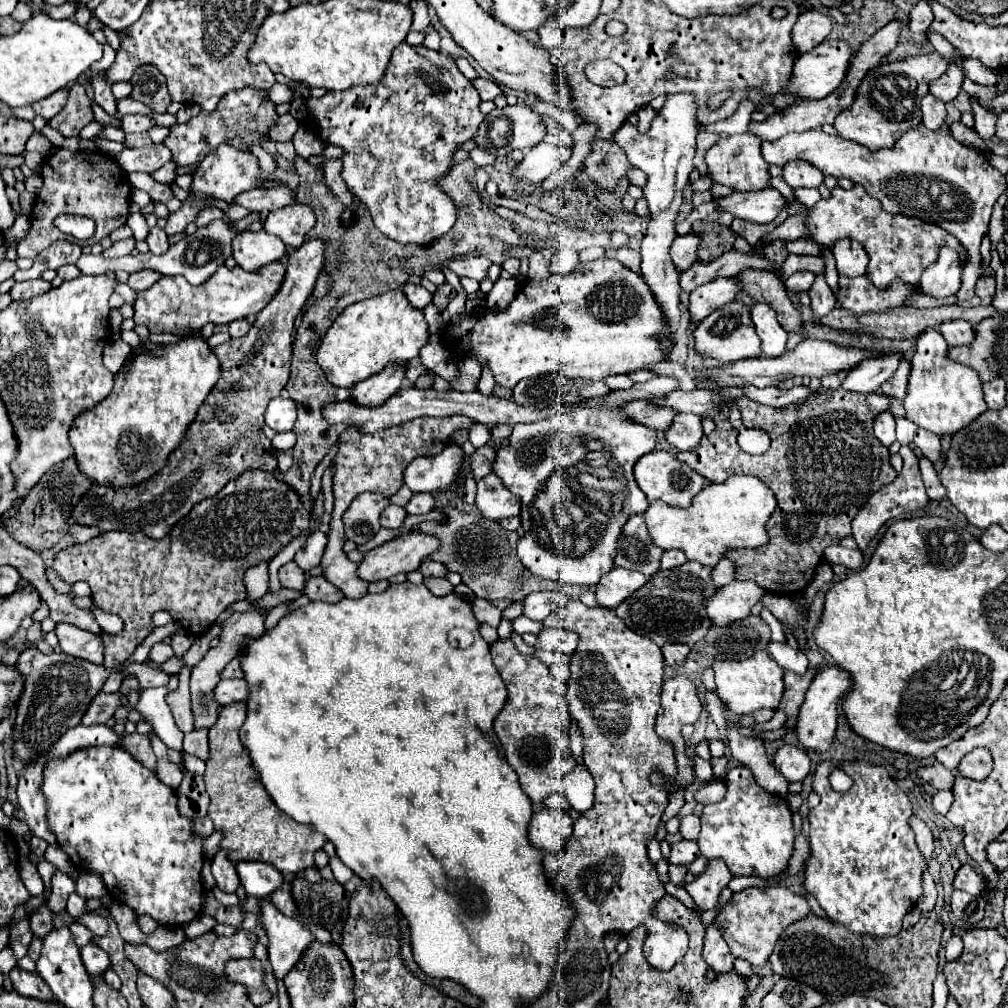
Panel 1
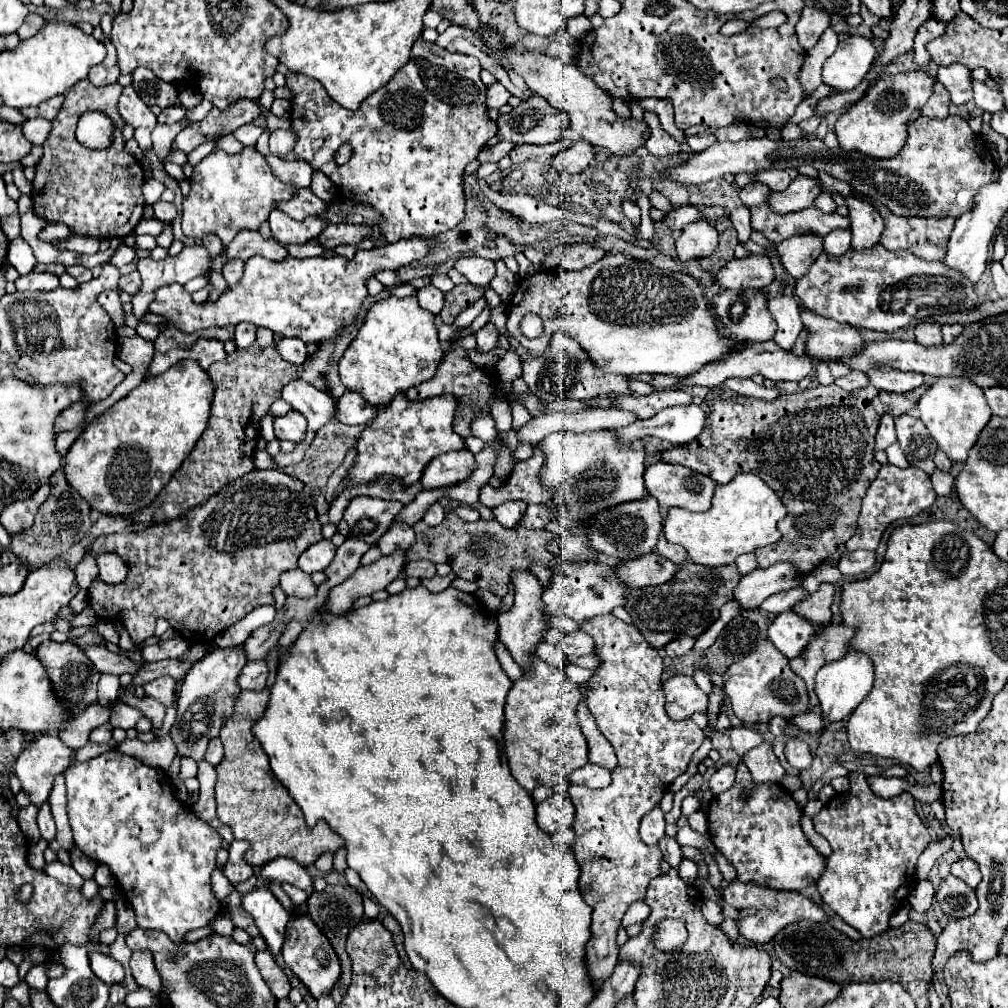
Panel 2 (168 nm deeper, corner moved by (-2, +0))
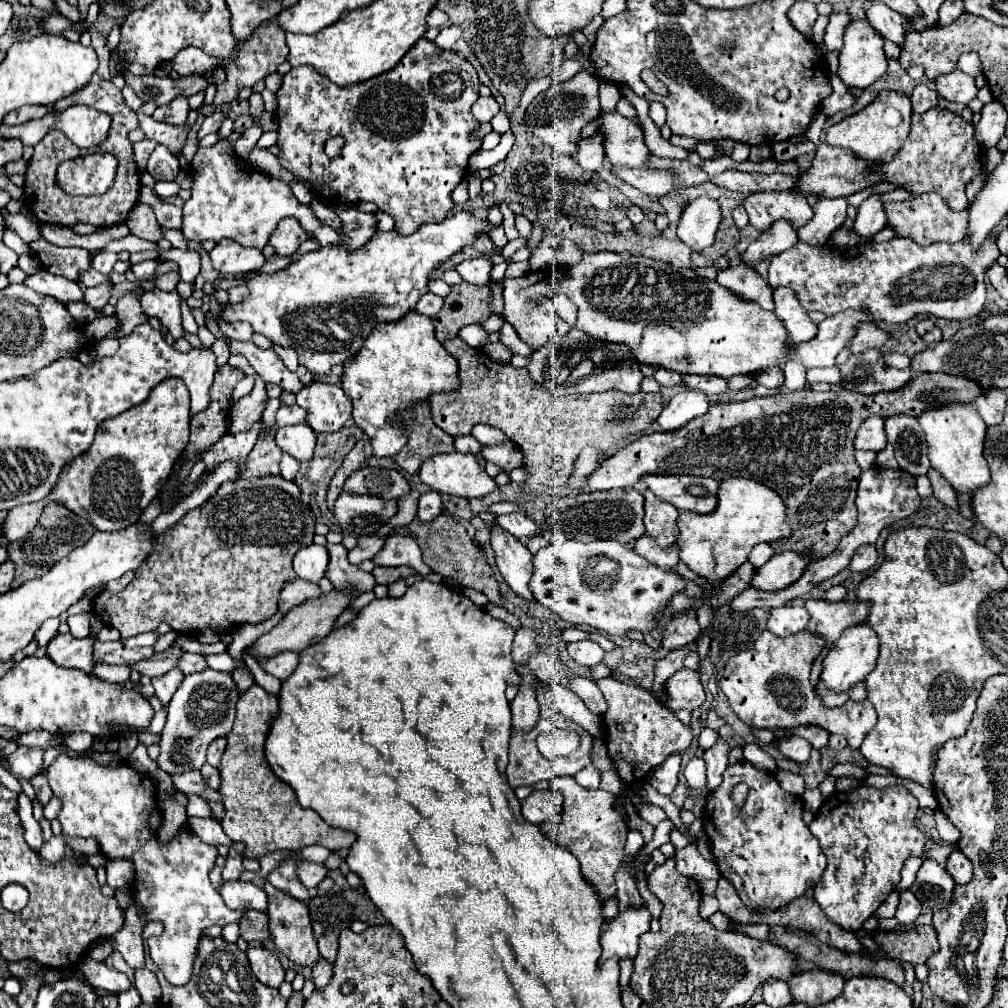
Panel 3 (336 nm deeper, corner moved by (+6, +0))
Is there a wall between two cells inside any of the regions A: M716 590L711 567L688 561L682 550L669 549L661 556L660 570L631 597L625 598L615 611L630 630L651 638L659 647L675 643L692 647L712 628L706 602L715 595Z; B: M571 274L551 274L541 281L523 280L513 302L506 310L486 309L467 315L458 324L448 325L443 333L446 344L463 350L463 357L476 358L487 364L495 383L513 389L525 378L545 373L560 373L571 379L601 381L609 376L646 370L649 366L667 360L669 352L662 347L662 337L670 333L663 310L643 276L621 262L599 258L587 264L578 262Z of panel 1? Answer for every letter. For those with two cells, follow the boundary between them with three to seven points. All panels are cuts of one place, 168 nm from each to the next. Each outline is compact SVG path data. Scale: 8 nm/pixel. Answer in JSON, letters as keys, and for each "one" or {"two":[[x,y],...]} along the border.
{"A":{"two":[[687,561],[673,568],[660,569]]},"B":"one"}

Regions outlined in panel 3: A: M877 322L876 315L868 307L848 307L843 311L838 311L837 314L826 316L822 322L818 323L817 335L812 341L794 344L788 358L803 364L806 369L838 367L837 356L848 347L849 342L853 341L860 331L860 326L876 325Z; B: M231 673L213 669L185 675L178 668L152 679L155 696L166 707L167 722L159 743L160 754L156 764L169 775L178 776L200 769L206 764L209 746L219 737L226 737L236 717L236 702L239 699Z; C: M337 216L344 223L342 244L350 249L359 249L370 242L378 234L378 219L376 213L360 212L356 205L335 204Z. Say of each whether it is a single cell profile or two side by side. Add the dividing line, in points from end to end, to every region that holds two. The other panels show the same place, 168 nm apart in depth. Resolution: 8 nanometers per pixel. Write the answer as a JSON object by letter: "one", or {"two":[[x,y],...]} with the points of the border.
{"A":"one","B":{"two":[[186,675],[176,688],[167,706]]},"C":"one"}

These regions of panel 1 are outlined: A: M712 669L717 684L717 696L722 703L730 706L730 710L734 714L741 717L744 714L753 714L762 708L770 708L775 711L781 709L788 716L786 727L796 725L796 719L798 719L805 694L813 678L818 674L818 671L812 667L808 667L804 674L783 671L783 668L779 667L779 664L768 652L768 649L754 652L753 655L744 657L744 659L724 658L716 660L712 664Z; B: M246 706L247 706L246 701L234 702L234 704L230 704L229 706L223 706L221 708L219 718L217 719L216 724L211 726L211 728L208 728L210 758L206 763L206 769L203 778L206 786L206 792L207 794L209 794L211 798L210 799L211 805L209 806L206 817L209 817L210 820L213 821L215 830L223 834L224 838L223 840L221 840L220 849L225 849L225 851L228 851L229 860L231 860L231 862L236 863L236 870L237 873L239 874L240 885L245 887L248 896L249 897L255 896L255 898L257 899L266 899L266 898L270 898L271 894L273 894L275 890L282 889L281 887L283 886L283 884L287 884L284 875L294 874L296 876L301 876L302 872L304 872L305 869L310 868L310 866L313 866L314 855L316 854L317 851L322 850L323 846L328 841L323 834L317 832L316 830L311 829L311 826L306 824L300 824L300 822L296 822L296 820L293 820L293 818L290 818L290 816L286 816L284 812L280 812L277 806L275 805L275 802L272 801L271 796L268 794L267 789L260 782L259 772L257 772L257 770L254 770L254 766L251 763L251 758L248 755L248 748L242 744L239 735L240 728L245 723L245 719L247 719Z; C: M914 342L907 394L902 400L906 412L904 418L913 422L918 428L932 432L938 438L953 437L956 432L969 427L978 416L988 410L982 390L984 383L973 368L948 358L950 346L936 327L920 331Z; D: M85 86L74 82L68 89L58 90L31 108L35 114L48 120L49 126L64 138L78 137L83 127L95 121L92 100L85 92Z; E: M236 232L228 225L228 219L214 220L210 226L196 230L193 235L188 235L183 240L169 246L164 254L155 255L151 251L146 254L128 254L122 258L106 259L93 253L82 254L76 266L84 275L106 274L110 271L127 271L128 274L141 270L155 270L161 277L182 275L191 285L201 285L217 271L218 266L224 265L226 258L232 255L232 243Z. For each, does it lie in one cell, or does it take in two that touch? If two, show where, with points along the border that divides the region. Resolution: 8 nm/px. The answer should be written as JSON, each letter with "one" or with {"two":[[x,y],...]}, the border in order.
{"A":{"two":[[784,671],[784,690],[779,708]]},"B":{"two":[[236,863],[242,860],[260,860],[271,863],[284,874]]},"C":"one","D":{"two":[[68,88],[68,95],[64,105],[48,120]]},"E":"one"}

